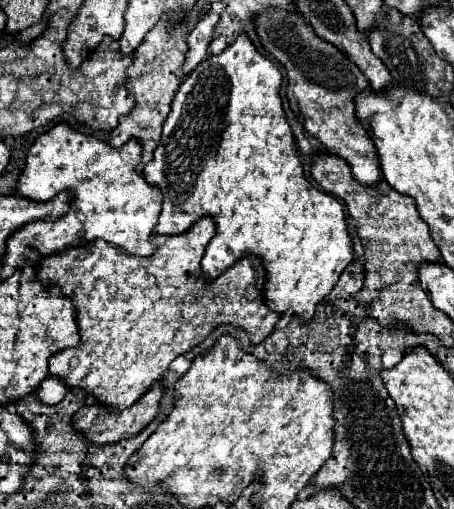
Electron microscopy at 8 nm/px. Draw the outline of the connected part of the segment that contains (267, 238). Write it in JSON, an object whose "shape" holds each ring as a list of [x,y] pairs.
{"shape":[[[245,32],[239,34],[239,38],[233,44],[229,44],[221,54],[209,56],[207,60],[203,60],[181,82],[181,86],[179,86],[179,90],[175,94],[173,106],[171,106],[171,114],[167,116],[167,122],[163,124],[161,144],[155,150],[153,162],[149,162],[145,166],[143,176],[147,178],[147,182],[151,182],[151,184],[155,184],[155,186],[159,186],[163,190],[163,210],[159,214],[157,228],[155,228],[157,234],[181,234],[183,230],[187,230],[201,216],[211,214],[215,218],[217,232],[215,232],[215,238],[209,244],[209,260],[205,260],[205,264],[203,264],[205,278],[217,278],[225,268],[229,268],[233,262],[237,262],[245,252],[251,252],[251,254],[263,258],[267,276],[269,276],[267,282],[265,282],[265,288],[263,288],[263,296],[265,296],[267,306],[271,310],[275,310],[275,312],[293,310],[299,318],[309,320],[313,316],[313,312],[315,312],[315,306],[333,290],[333,286],[337,284],[341,272],[351,264],[351,260],[353,260],[353,238],[349,234],[347,220],[345,220],[345,210],[343,210],[341,202],[331,194],[315,190],[303,176],[303,160],[299,156],[299,146],[297,146],[293,130],[291,130],[291,126],[287,122],[287,116],[285,116],[285,110],[283,110],[283,100],[281,100],[281,94],[279,94],[281,80],[283,80],[283,76],[281,76],[279,66],[275,62],[271,62],[269,58],[265,58],[263,54],[259,54],[257,48],[253,46],[251,38]]]}

